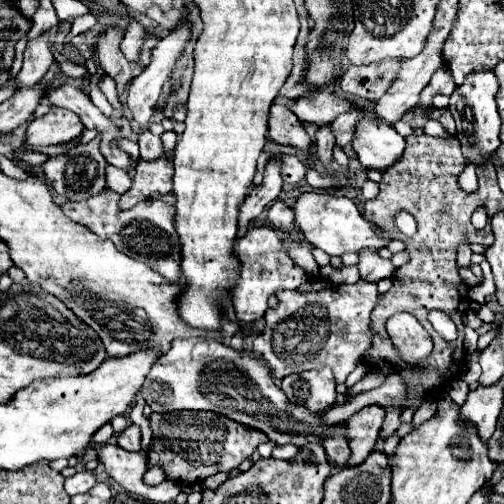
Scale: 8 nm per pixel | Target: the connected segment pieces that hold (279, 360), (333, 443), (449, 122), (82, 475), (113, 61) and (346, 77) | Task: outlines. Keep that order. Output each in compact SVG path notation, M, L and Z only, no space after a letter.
M358 280L356 284L326 284L316 292L300 292L300 290L278 290L276 292L278 306L266 310L266 326L260 336L254 340L254 356L266 360L272 376L282 380L288 374L300 374L310 368L330 366L336 382L346 382L348 374L354 370L356 362L362 358L366 348L370 348L370 340L374 334L370 332L370 314L374 304L378 302L378 290L374 282Z
M328 436L324 440L324 450L334 462L334 468L346 468L350 460L350 446L344 436Z
M432 108L430 112L430 118L434 118L434 120L438 120L450 134L454 134L454 118L452 118L452 114L450 114L450 110L448 108L442 108L442 110L438 110L438 108Z
M84 470L84 472L76 472L72 478L66 478L64 488L66 488L66 492L68 492L70 496L74 496L74 494L84 494L84 492L88 492L94 484L96 484L94 474Z
M110 26L96 36L96 44L94 44L94 54L98 58L98 64L116 82L118 94L122 94L128 88L130 80L142 72L140 64L128 62L122 56L120 52L122 38L124 38L124 28Z
M382 60L382 64L352 64L340 78L340 88L364 100L380 100L400 72L402 60Z

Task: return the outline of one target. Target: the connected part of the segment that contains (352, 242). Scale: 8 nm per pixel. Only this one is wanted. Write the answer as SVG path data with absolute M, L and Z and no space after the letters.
M316 190L300 192L300 196L294 202L294 214L296 224L304 232L306 240L330 256L340 256L344 252L358 252L360 248L378 250L392 240L386 232L382 232L382 238L378 238L378 234L372 230L372 224L362 218L356 204L346 196Z

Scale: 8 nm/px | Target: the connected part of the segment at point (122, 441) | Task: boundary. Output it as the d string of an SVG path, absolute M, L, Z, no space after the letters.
M134 424L118 434L118 444L130 452L144 452L140 446L140 428Z

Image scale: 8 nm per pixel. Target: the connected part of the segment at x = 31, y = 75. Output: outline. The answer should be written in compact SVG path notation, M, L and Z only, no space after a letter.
M46 36L28 40L28 46L24 50L22 70L14 78L16 88L38 84L46 76L46 72L50 70L52 64L54 64L54 56L50 52L50 44L48 44Z

